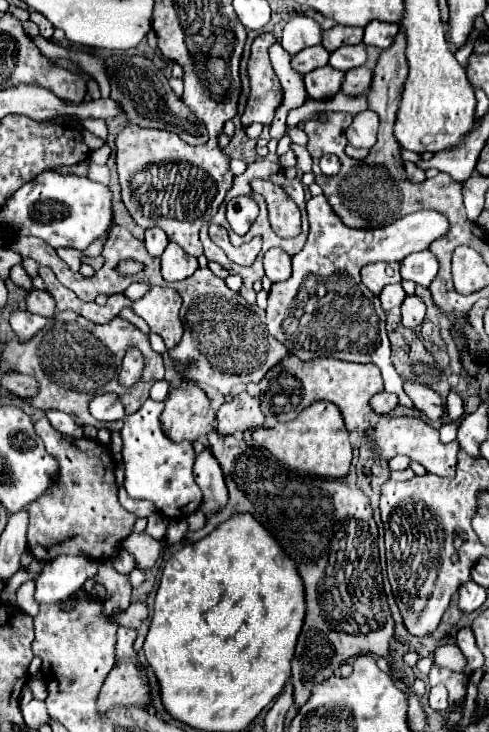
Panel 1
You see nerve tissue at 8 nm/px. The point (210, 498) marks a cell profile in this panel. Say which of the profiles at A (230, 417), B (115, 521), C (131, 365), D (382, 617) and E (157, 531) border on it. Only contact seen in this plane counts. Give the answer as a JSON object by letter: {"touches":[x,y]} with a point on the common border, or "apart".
{"A":"apart","B":"apart","C":"apart","D":{"touches":[223,477]},"E":"apart"}

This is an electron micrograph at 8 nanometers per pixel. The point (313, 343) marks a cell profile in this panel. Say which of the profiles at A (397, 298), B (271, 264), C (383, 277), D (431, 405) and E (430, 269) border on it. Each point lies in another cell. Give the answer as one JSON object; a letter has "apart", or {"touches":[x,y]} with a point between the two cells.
{"A":{"touches":[381,304]},"B":{"touches":[289,274]},"C":{"touches":[375,262]},"D":{"touches":[406,393]},"E":{"touches":[412,253]}}

